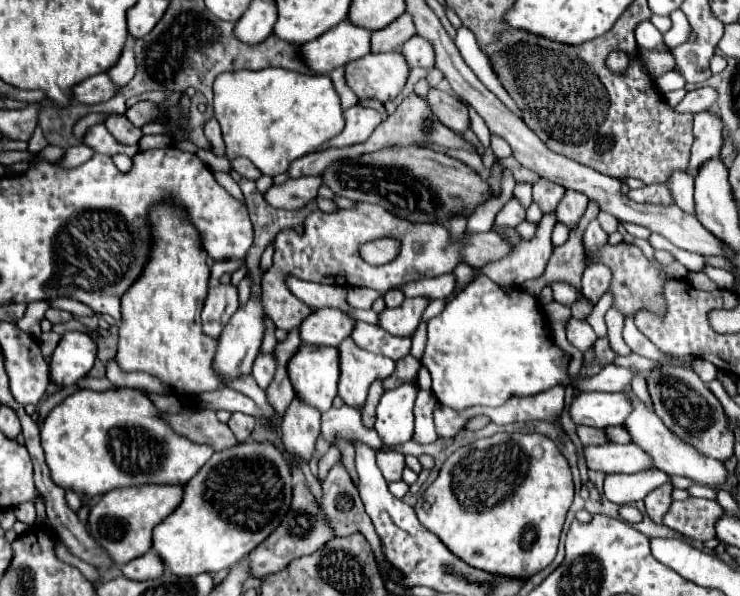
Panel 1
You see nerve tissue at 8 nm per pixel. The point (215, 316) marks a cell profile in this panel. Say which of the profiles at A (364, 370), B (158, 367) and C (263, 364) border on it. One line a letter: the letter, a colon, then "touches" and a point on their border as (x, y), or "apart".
A: apart
B: touches (201, 317)
C: apart

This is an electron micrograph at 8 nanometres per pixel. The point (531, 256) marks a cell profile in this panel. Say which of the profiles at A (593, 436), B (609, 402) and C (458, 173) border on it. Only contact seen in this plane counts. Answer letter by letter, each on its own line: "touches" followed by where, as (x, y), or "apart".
A: apart
B: apart
C: apart

